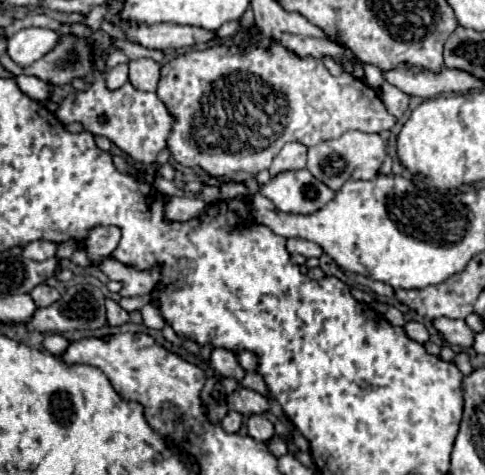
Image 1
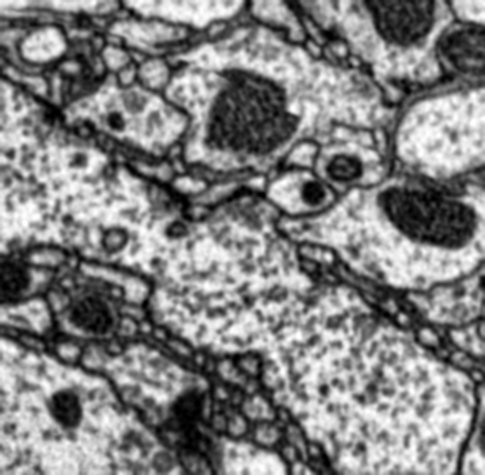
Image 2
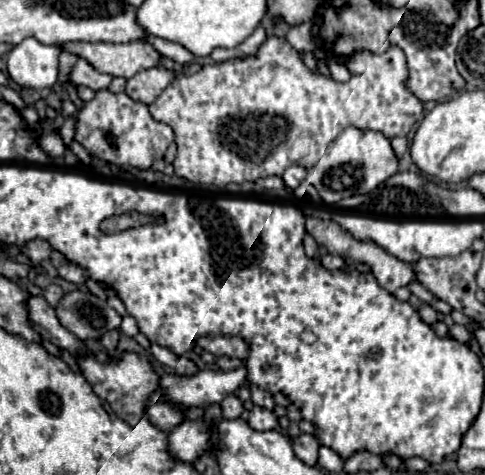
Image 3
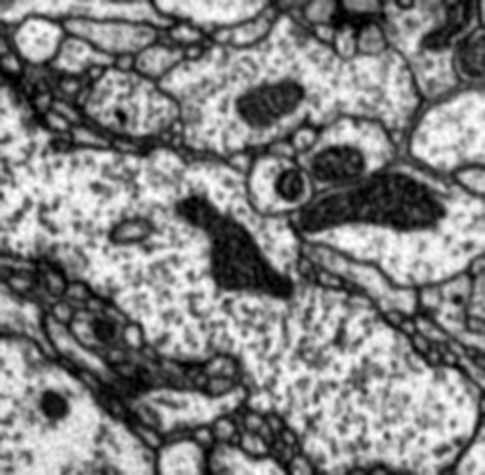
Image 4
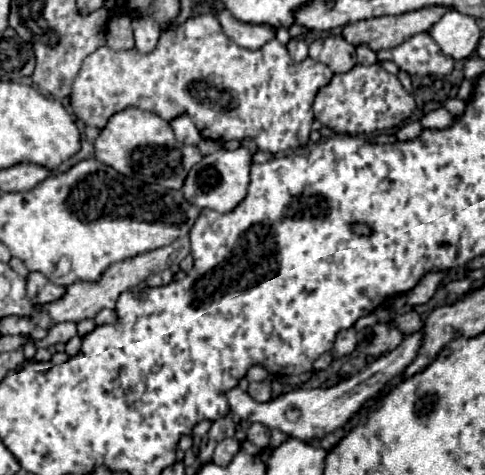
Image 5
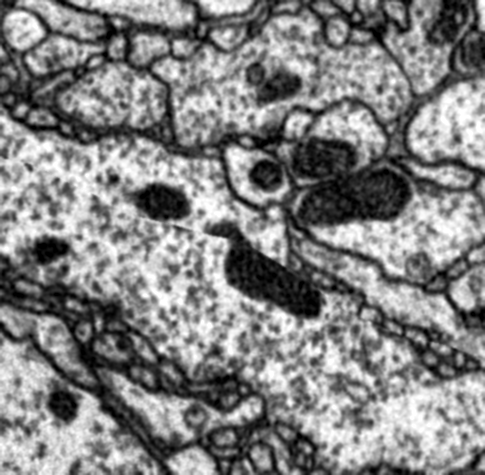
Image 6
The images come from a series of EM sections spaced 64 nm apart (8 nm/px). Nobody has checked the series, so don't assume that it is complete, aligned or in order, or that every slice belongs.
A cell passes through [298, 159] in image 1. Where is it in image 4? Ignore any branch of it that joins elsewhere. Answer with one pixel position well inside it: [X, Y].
[304, 139]

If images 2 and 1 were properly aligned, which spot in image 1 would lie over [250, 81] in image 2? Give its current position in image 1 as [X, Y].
[258, 84]

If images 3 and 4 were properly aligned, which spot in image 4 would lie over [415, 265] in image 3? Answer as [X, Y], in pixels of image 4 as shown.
[408, 290]

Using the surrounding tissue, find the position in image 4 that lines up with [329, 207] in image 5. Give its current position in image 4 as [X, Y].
[163, 210]

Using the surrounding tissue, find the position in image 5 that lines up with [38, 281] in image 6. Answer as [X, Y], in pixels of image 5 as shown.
[450, 279]

